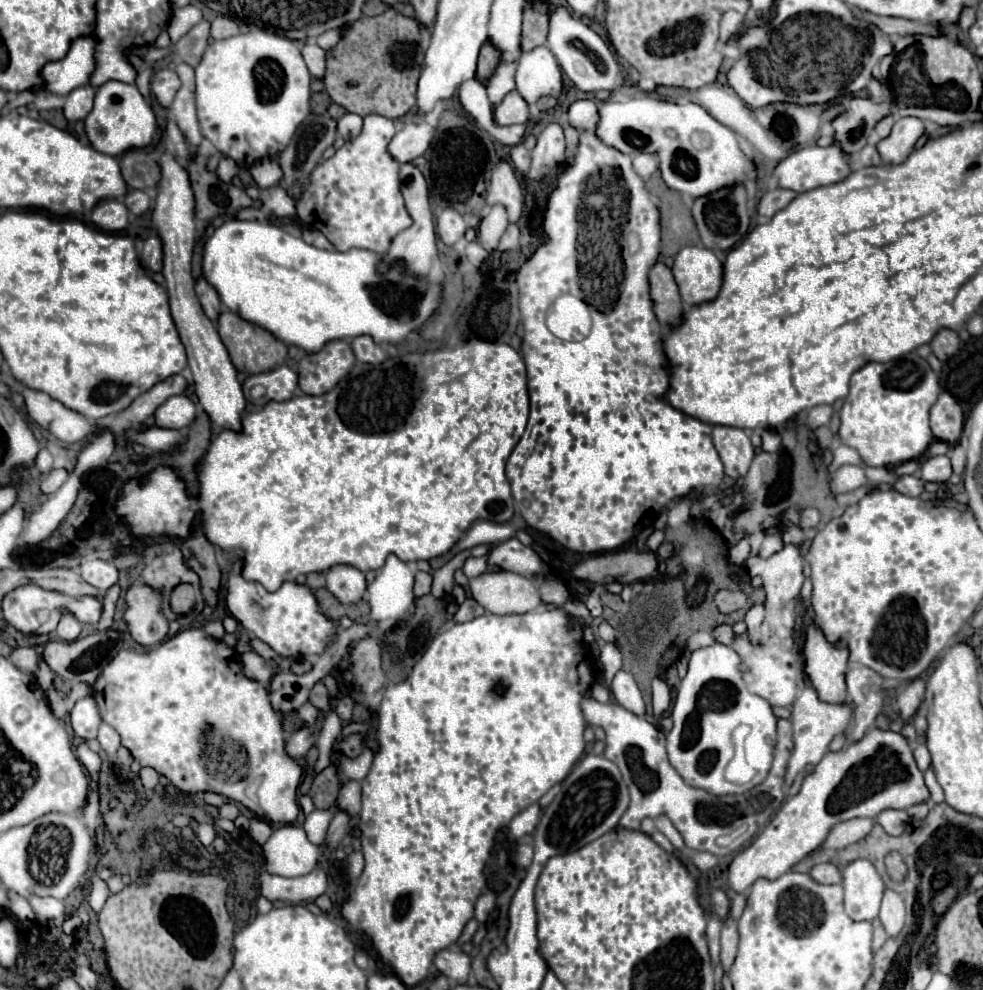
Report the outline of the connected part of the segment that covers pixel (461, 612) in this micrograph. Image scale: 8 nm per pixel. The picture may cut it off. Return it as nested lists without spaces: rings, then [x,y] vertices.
[[[466,599],[462,605],[460,605],[460,609],[458,609],[458,613],[454,615],[454,621],[470,621],[470,619],[476,619],[476,617],[480,617],[480,615],[484,615],[486,611],[484,611],[484,607],[480,607],[474,599]]]

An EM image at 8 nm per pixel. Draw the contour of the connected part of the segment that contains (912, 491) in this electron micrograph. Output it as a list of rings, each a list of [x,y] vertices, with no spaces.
[[[904,475],[898,483],[894,483],[894,489],[908,497],[920,497],[920,493],[924,491],[924,481],[916,475]]]

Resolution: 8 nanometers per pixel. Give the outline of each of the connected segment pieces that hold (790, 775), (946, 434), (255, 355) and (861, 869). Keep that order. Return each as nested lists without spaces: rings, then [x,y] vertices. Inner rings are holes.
[[[808,685],[800,695],[798,699],[794,701],[792,705],[792,717],[790,717],[792,725],[794,725],[794,751],[792,751],[792,757],[790,757],[790,763],[788,763],[788,771],[786,771],[786,781],[784,785],[790,787],[794,777],[804,771],[806,765],[816,765],[828,751],[828,745],[830,741],[840,735],[840,733],[846,733],[850,723],[852,723],[852,709],[848,703],[844,705],[834,705],[834,703],[824,703],[818,699],[818,693],[816,689],[812,689],[812,685]]]
[[[944,391],[930,409],[930,429],[934,437],[948,445],[956,445],[962,435],[962,425],[964,413],[960,405],[950,393]]]
[[[222,313],[218,319],[218,333],[222,343],[226,345],[230,359],[234,363],[234,367],[244,373],[244,375],[256,375],[256,373],[264,373],[264,371],[272,371],[274,367],[280,367],[286,361],[288,355],[288,347],[278,341],[276,337],[272,337],[266,329],[252,325],[244,319],[240,319],[236,313]]]
[[[866,859],[846,865],[842,869],[842,885],[846,889],[846,913],[856,921],[874,921],[880,913],[882,895],[886,889],[876,867]]]

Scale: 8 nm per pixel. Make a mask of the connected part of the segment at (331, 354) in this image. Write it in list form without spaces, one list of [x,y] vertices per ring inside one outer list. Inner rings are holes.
[[[330,341],[324,345],[322,351],[310,353],[302,357],[298,363],[298,377],[300,377],[300,391],[306,395],[322,395],[330,391],[340,379],[344,379],[356,357],[348,341]]]

